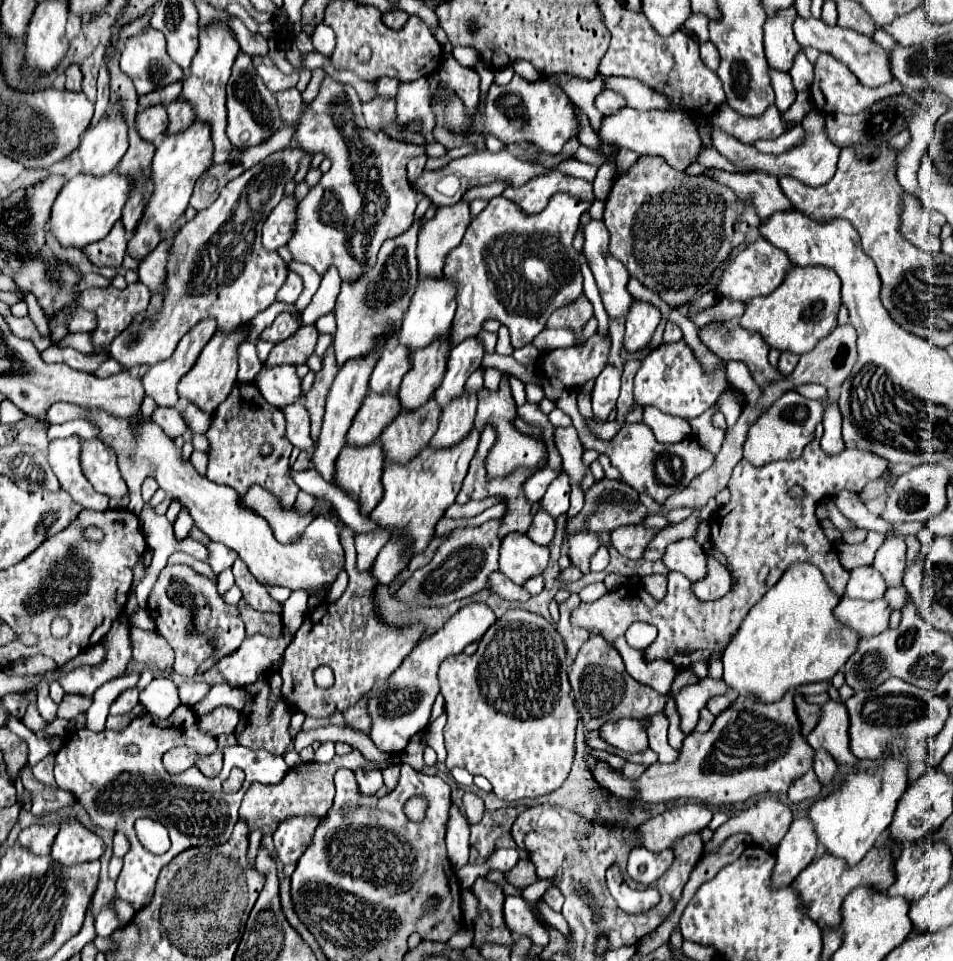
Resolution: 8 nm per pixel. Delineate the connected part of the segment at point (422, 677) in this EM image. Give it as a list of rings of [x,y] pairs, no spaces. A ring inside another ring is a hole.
[[[470,603],[468,607],[460,609],[442,629],[438,629],[434,635],[430,637],[424,637],[408,655],[406,659],[402,661],[402,665],[382,683],[378,685],[376,689],[370,691],[368,695],[368,715],[372,719],[372,729],[370,729],[370,739],[376,743],[376,747],[380,751],[384,751],[386,755],[396,755],[396,753],[402,753],[408,745],[408,741],[416,735],[416,733],[422,733],[428,723],[430,723],[430,713],[432,713],[432,705],[434,705],[434,699],[436,695],[440,693],[440,685],[438,685],[438,667],[440,663],[448,657],[448,655],[458,655],[464,651],[466,645],[474,643],[474,641],[480,641],[482,635],[488,631],[488,627],[496,621],[496,615],[492,613],[492,609],[484,603]]]

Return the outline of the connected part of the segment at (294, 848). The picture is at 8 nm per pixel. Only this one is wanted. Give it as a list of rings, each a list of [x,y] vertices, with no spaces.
[[[294,815],[290,819],[284,819],[278,829],[274,831],[274,845],[276,845],[276,857],[288,865],[296,863],[302,853],[312,845],[312,835],[320,823],[318,815]]]

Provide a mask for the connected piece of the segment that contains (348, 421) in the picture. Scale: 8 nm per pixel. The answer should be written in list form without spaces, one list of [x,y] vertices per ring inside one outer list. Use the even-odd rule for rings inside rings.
[[[380,341],[378,347],[374,349],[374,353],[370,353],[368,357],[364,359],[354,359],[354,361],[348,361],[344,363],[344,367],[338,371],[332,387],[330,387],[330,393],[328,393],[328,399],[326,399],[326,415],[324,415],[324,423],[322,423],[322,431],[320,431],[320,437],[318,437],[318,445],[312,453],[312,465],[314,469],[322,475],[324,481],[328,483],[334,483],[334,465],[336,465],[336,459],[342,451],[342,447],[346,445],[346,433],[352,425],[352,419],[368,391],[368,375],[372,373],[372,367],[376,365],[376,359],[380,355],[380,351],[384,349],[384,343]]]

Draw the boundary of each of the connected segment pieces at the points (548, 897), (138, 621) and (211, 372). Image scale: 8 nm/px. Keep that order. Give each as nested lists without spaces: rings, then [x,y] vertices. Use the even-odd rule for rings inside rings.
[[[550,887],[546,893],[544,893],[544,901],[546,905],[552,909],[552,911],[560,911],[562,909],[562,903],[564,903],[564,897],[560,895],[560,891],[556,887]]]
[[[138,609],[136,613],[134,613],[134,625],[136,627],[140,627],[140,629],[146,629],[146,631],[156,631],[156,625],[154,625],[154,621],[150,619],[150,615],[148,615],[148,611],[144,611],[144,609]]]
[[[236,327],[236,331],[216,331],[214,337],[208,341],[208,345],[202,349],[196,365],[180,379],[178,383],[178,395],[192,401],[196,407],[200,407],[204,413],[214,413],[216,407],[230,395],[236,373],[238,373],[238,347],[248,339],[246,327]]]

